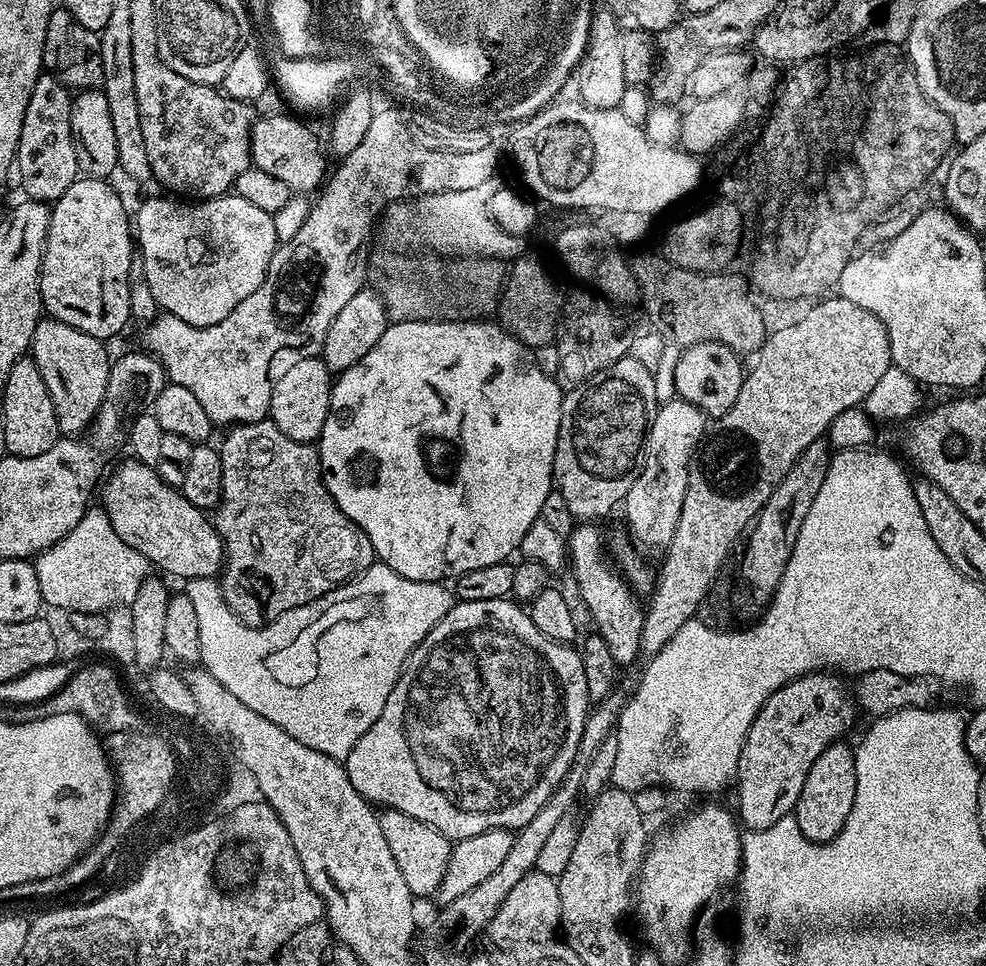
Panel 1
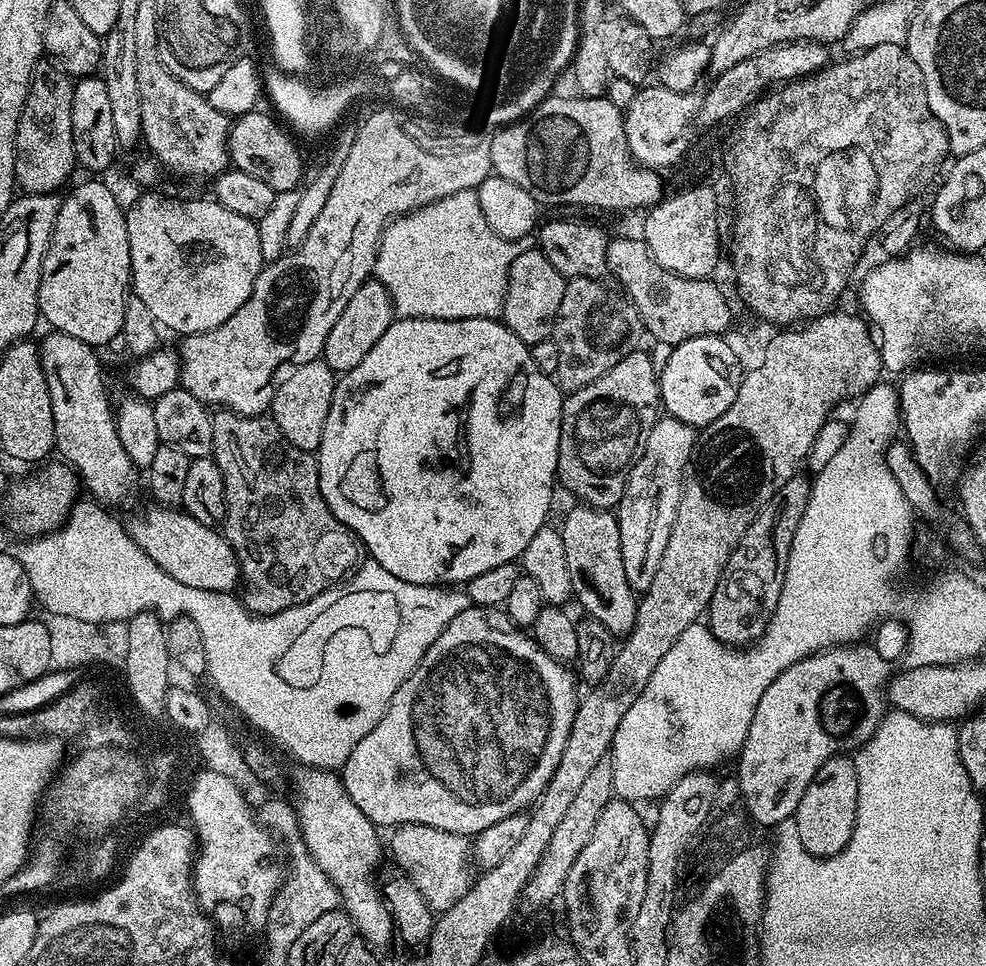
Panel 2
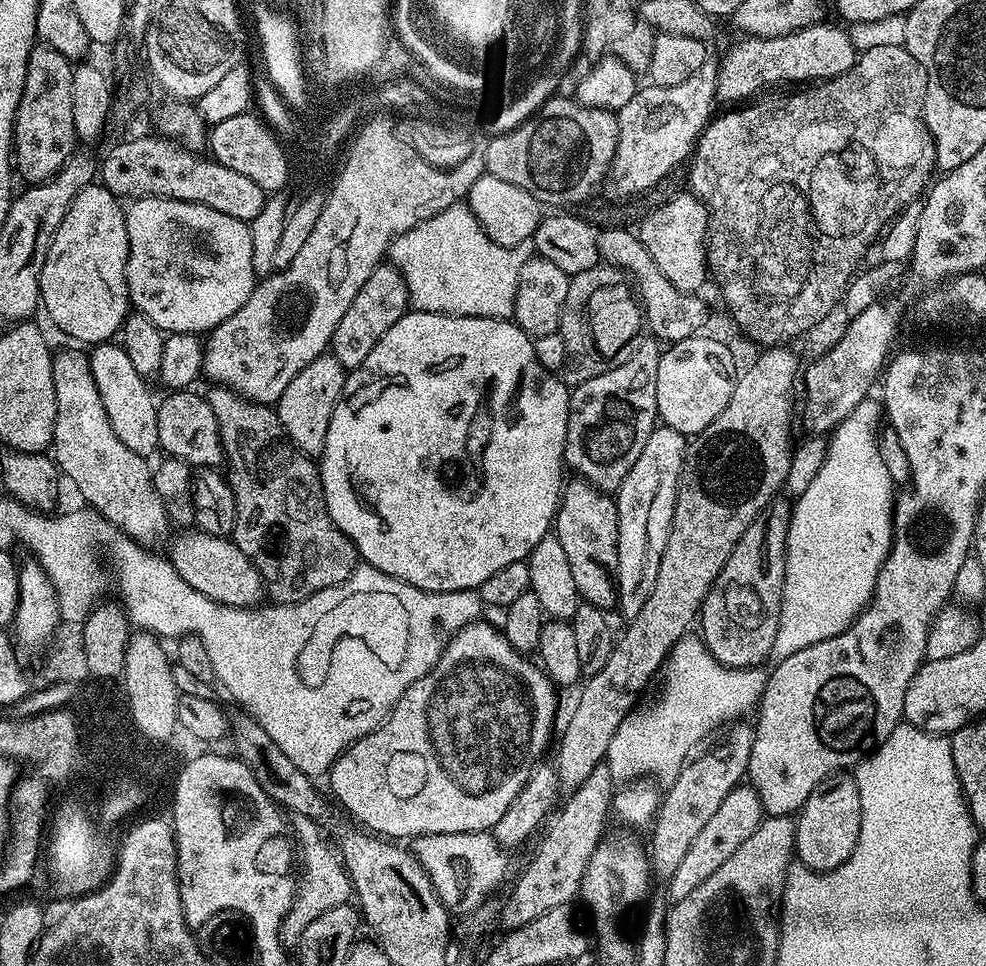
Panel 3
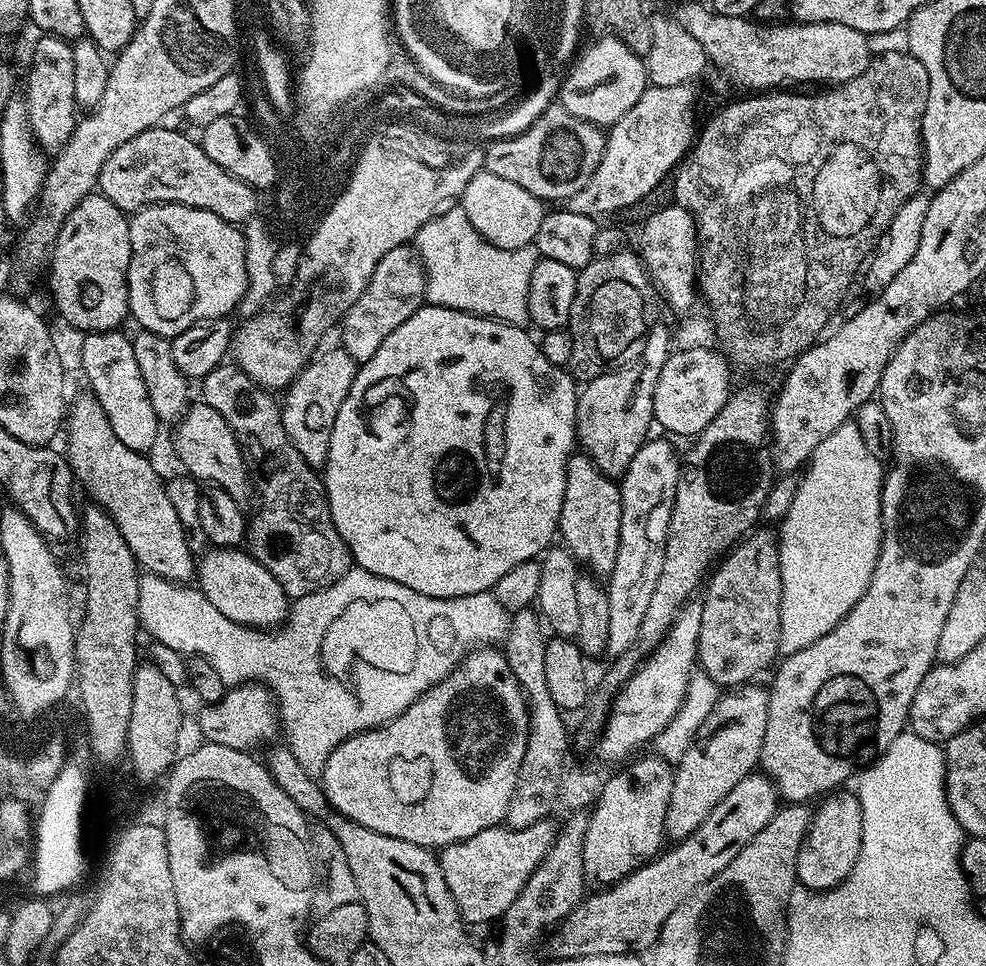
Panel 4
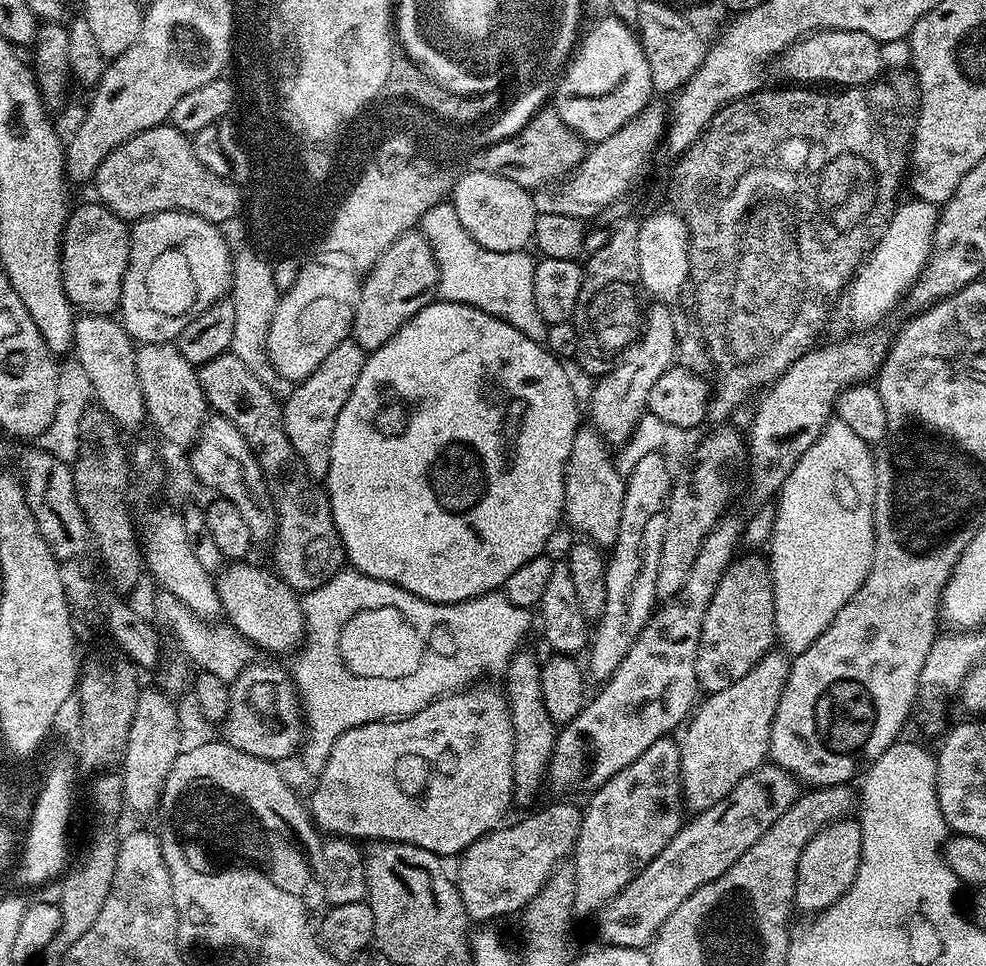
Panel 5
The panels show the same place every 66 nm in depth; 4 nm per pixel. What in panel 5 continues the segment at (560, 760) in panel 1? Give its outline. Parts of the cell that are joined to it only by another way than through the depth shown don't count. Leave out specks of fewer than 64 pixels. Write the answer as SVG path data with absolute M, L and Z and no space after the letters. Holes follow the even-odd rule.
M469 686L463 690L449 692L432 700L425 708L418 710L413 716L405 716L394 720L375 720L357 728L346 730L338 742L334 742L334 750L330 750L330 758L326 758L326 766L321 770L315 781L316 789L310 800L310 815L319 831L331 834L336 838L355 838L363 842L383 842L397 840L403 844L413 844L425 848L441 858L459 857L465 848L469 848L479 836L493 831L501 823L504 811L513 807L512 772L514 766L514 730L508 709L508 698L503 691L496 688L480 688L484 686Z

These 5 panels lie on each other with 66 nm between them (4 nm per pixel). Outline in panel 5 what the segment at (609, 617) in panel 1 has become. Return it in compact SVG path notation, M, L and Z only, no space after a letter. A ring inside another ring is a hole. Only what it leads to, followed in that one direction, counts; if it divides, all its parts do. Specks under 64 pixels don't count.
M591 426L576 430L574 446L570 446L570 458L564 467L563 519L581 537L587 538L601 550L611 549L618 538L618 526L622 522L625 477L616 469L614 456L600 433Z

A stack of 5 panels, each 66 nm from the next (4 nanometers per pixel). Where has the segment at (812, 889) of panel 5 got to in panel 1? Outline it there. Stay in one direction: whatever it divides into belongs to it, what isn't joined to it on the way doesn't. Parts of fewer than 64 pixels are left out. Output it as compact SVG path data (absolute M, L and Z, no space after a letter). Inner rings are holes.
M837 742L826 746L822 754L810 766L810 774L806 774L806 782L802 782L802 794L798 794L798 802L794 815L798 822L798 830L810 842L825 844L830 842L846 826L846 818L850 818L850 806L854 806L854 790L856 789L856 753L848 742Z

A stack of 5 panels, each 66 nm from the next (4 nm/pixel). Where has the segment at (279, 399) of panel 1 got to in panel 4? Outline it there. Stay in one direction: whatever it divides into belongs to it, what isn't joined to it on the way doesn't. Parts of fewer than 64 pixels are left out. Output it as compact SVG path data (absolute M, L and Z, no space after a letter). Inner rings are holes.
M333 346L317 356L315 353L283 393L284 400L282 396L280 404L282 426L286 426L290 442L294 442L294 450L302 454L302 458L311 468L320 470L328 463L334 418L338 418L338 410L342 410L342 402L346 402L346 394L350 394L357 367L356 360L350 358L344 348Z

